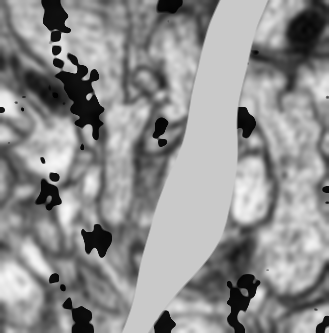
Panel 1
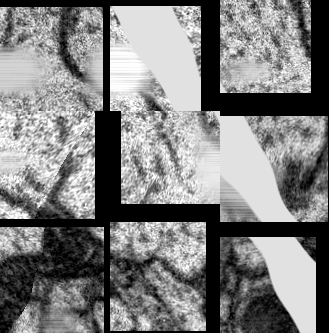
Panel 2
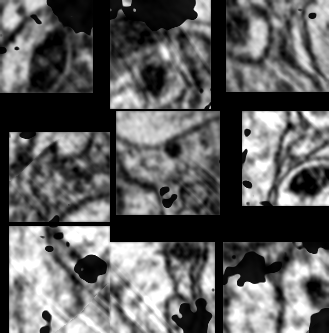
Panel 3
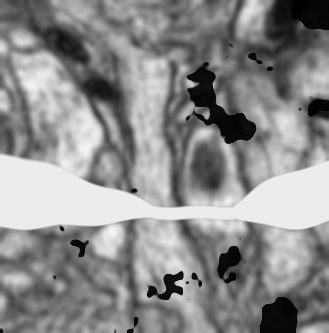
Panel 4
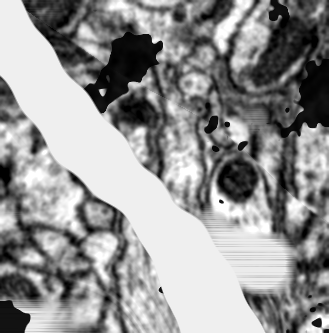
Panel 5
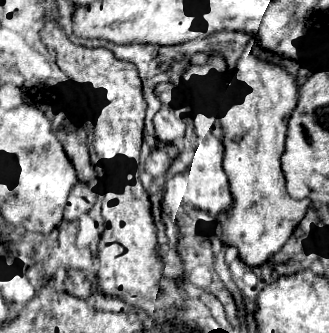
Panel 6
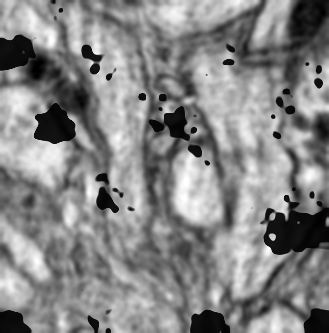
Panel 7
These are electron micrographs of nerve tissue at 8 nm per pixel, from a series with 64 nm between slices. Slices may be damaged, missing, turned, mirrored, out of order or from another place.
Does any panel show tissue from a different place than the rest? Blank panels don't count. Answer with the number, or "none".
2

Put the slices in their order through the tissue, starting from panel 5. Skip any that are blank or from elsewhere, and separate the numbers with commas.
5, 3, 4, 6, 7, 1

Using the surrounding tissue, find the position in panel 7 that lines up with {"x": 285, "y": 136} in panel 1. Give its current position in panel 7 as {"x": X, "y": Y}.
{"x": 236, "y": 127}

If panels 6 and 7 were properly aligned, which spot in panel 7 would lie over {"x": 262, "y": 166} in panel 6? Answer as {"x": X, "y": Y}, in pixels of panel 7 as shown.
{"x": 270, "y": 186}

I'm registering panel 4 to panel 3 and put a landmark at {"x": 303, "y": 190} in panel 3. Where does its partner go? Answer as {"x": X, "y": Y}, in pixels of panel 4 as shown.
{"x": 207, "y": 196}

